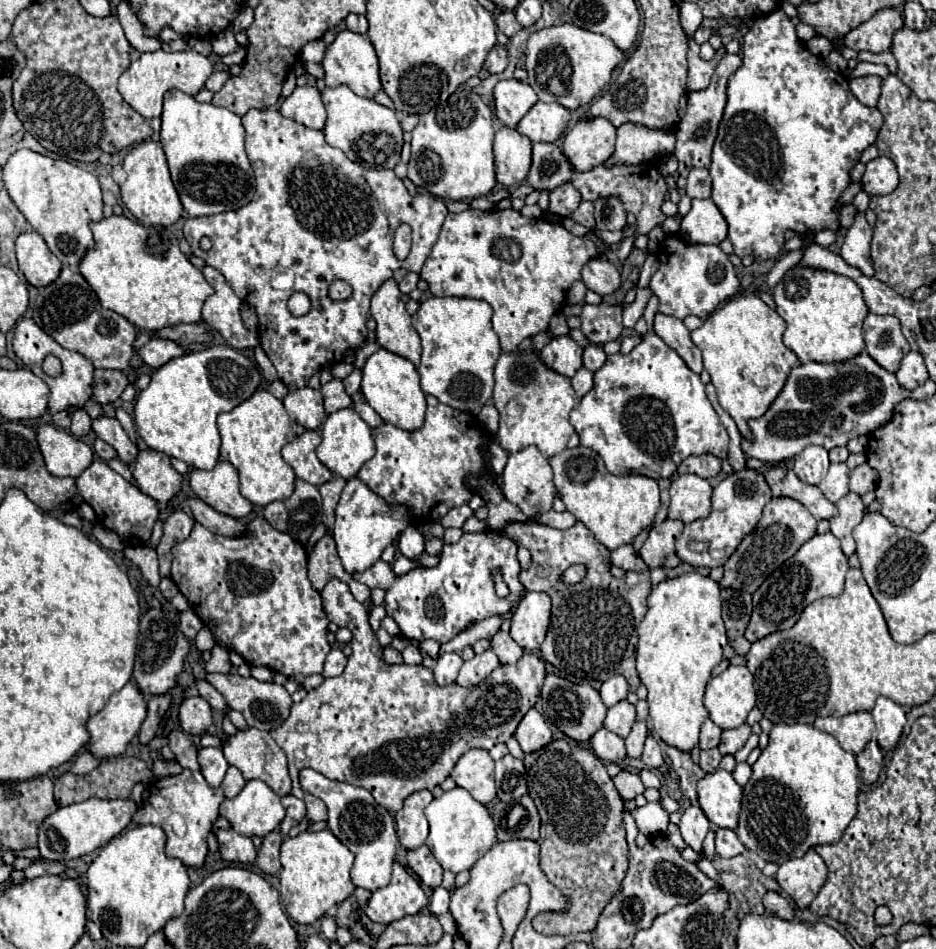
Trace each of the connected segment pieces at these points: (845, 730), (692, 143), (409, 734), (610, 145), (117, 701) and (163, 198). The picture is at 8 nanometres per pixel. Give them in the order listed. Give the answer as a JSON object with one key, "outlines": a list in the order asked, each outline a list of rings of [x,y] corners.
{"outlines":[[[[855,712],[855,714],[841,716],[841,718],[835,718],[835,716],[817,718],[813,726],[821,732],[833,734],[839,746],[855,756],[867,746],[875,730],[875,722],[869,712]]],[[[725,54],[723,60],[719,62],[711,84],[705,90],[699,92],[689,92],[687,96],[687,112],[681,118],[681,124],[677,124],[677,144],[675,144],[675,158],[679,162],[685,162],[685,166],[689,168],[709,168],[711,164],[711,148],[715,144],[717,138],[717,130],[719,130],[719,122],[725,110],[725,100],[727,100],[727,82],[729,76],[741,66],[741,56],[739,54]]],[[[331,578],[323,592],[323,608],[331,622],[337,626],[347,626],[353,632],[351,648],[353,654],[347,660],[347,666],[341,676],[325,678],[321,686],[307,692],[307,696],[291,706],[289,718],[279,726],[273,728],[273,740],[283,748],[289,758],[289,776],[293,782],[291,794],[301,798],[307,804],[307,820],[319,822],[327,820],[327,806],[303,792],[299,786],[299,770],[313,768],[325,774],[329,780],[347,782],[353,786],[361,786],[373,794],[377,804],[381,804],[389,812],[397,812],[403,806],[403,800],[417,792],[417,790],[433,790],[439,786],[453,770],[455,762],[471,748],[485,748],[491,750],[497,742],[507,742],[521,718],[529,708],[535,706],[543,680],[545,680],[545,664],[535,654],[523,654],[517,664],[499,666],[491,672],[481,684],[473,690],[463,688],[459,684],[449,684],[441,688],[433,672],[425,666],[409,666],[409,664],[385,664],[383,648],[377,642],[369,622],[367,622],[367,608],[353,598],[349,586],[337,578]]],[[[583,118],[567,130],[563,152],[575,170],[585,172],[603,164],[615,150],[617,128],[605,118]]],[[[127,682],[119,692],[115,692],[109,698],[107,706],[99,714],[95,714],[87,720],[87,732],[89,732],[87,750],[89,750],[89,754],[93,754],[97,760],[121,756],[125,752],[127,744],[137,736],[139,726],[145,720],[145,714],[147,714],[145,696],[139,692],[135,682]]],[[[159,142],[137,144],[123,162],[127,180],[121,184],[121,198],[129,212],[145,226],[171,226],[183,216],[183,204],[171,182],[167,160]]]]}

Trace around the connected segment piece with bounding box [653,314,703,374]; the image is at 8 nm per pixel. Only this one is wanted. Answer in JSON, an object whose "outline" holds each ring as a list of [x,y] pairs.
{"outline":[[[657,314],[653,330],[667,346],[671,346],[685,360],[685,364],[693,372],[701,374],[701,370],[703,370],[701,350],[691,342],[689,330],[685,328],[683,320],[679,320],[675,316],[667,316],[667,314]]]}

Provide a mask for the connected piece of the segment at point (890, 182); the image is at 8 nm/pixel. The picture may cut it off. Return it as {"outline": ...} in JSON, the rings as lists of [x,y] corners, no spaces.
{"outline":[[[879,156],[867,162],[867,170],[863,174],[863,190],[869,196],[889,194],[897,188],[897,184],[899,184],[899,174],[891,158]]]}

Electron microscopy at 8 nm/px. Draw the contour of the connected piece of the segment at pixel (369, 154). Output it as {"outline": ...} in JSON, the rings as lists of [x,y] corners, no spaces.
{"outline":[[[337,86],[337,88],[325,88],[321,92],[323,104],[327,108],[327,122],[323,128],[325,140],[343,150],[345,156],[361,164],[365,168],[373,170],[385,170],[385,168],[395,168],[401,156],[401,146],[403,146],[403,130],[399,126],[397,114],[391,108],[385,108],[371,98],[361,98],[357,96],[349,86]]]}

